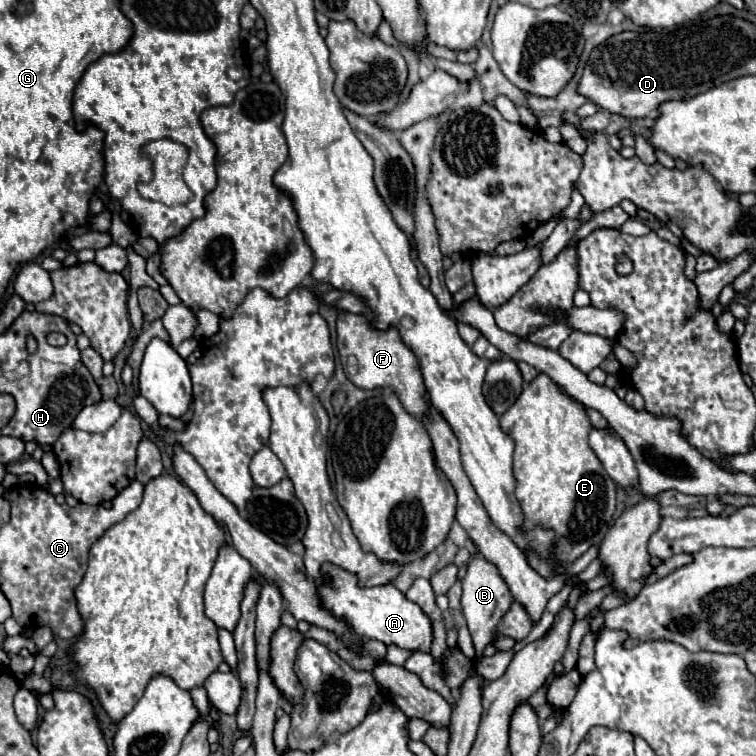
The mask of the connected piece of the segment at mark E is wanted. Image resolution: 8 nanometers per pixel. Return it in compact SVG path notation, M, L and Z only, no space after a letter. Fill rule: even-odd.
M543 372L537 374L535 380L523 386L521 396L517 402L501 416L501 428L515 440L515 454L513 454L513 472L517 480L515 496L521 502L523 514L525 514L525 526L543 526L543 528L553 528L557 532L555 538L555 550L557 558L563 564L575 562L589 546L599 544L611 522L613 522L613 512L615 512L615 492L617 486L613 480L609 480L609 474L605 472L603 464L595 456L595 452L589 448L589 414L583 404L567 396L549 376Z

